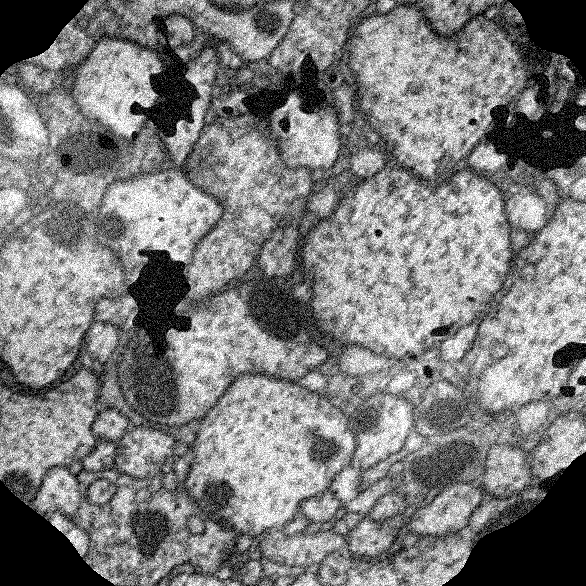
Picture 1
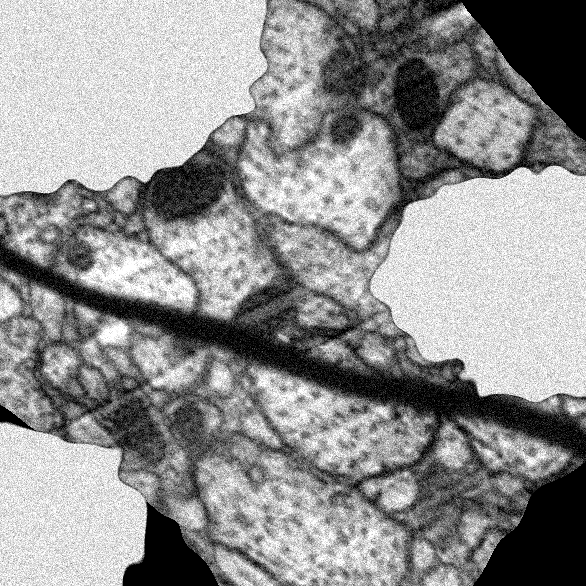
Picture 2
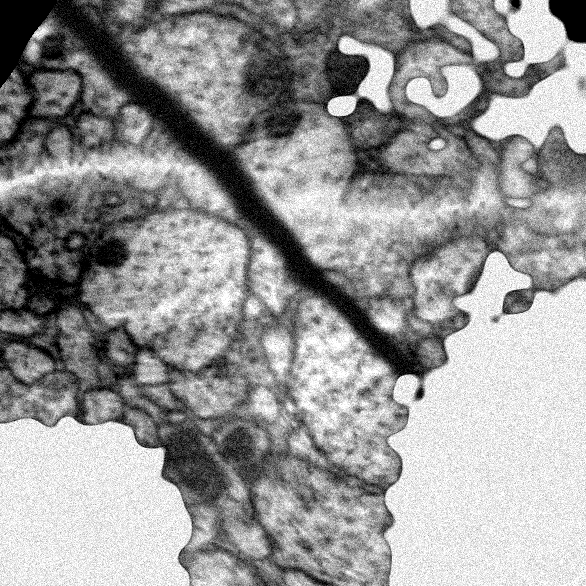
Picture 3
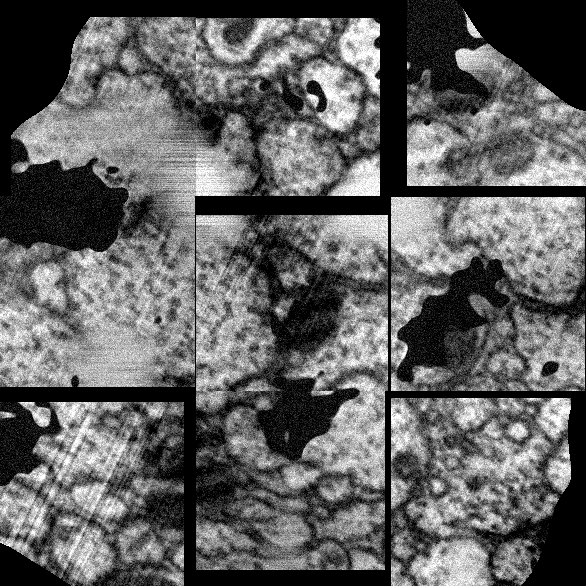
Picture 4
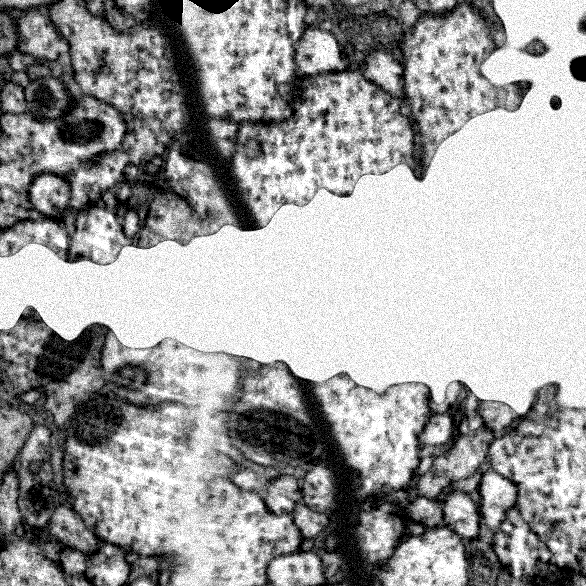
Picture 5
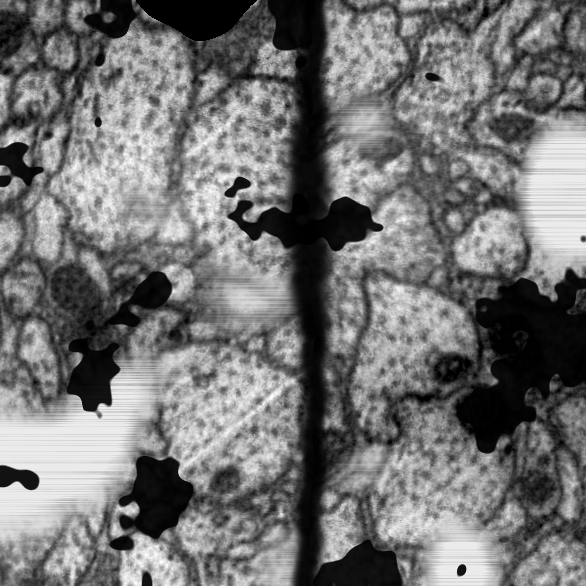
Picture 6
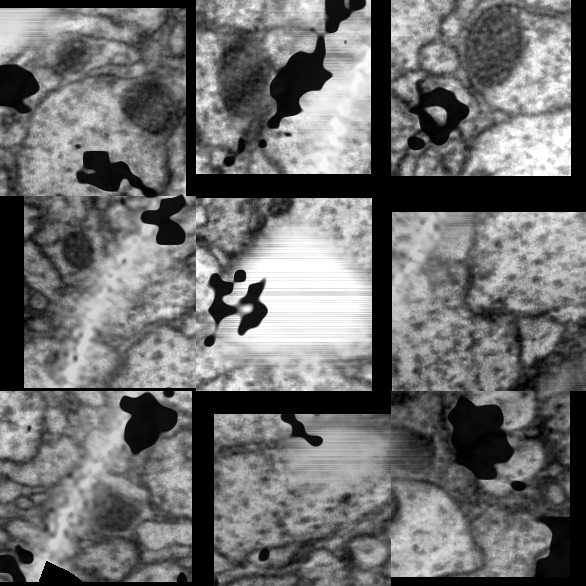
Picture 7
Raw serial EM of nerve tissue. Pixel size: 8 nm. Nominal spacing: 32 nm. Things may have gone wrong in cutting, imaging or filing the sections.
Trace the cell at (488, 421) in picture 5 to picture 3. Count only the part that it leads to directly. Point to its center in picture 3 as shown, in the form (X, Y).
(103, 412)

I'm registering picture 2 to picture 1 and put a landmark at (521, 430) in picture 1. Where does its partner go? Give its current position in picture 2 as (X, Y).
(177, 505)

